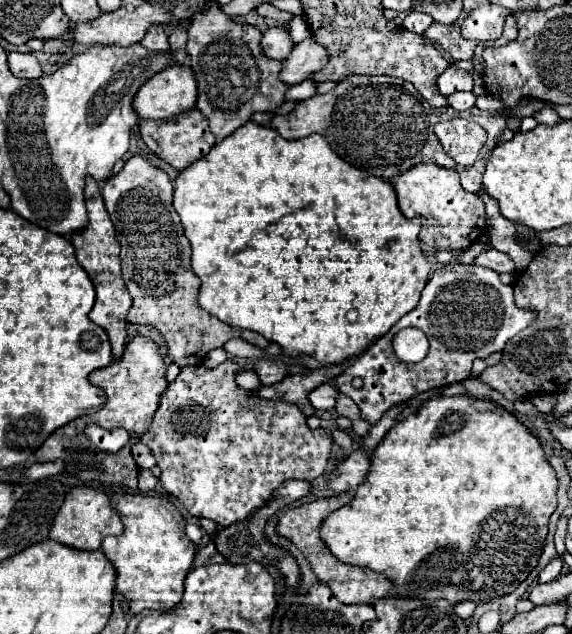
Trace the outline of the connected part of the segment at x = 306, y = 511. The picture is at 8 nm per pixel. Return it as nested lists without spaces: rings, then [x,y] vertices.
[[[353,491],[341,493],[337,497],[329,497],[329,499],[317,499],[313,503],[307,503],[307,505],[295,507],[295,509],[289,509],[289,511],[285,511],[281,515],[281,519],[277,523],[277,531],[279,531],[279,535],[291,539],[303,551],[303,555],[311,563],[313,573],[321,581],[327,581],[327,585],[331,587],[333,595],[341,603],[349,603],[349,605],[351,603],[375,603],[377,599],[389,595],[391,589],[393,589],[393,583],[387,579],[387,575],[375,573],[371,569],[361,569],[361,567],[355,567],[355,565],[349,565],[349,563],[339,561],[337,557],[333,557],[333,553],[327,549],[327,545],[323,543],[323,539],[319,535],[321,523],[327,519],[327,515],[333,513],[333,511],[337,511],[337,509],[341,509],[343,505],[347,505],[351,499],[353,499]]]

